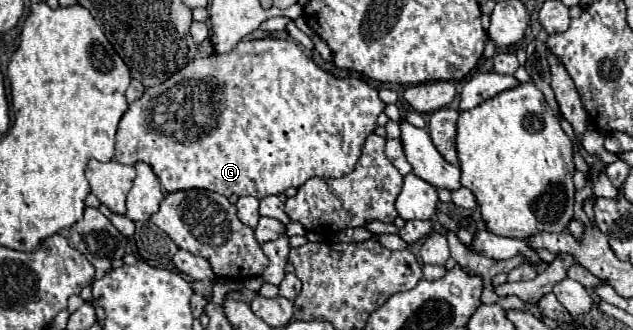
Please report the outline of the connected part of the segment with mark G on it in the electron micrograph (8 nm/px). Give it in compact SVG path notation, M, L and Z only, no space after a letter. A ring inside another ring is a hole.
M267 35L263 39L251 39L251 41L239 41L231 53L211 53L207 57L193 59L187 63L181 71L177 71L173 77L163 81L161 85L145 89L143 97L133 101L119 123L117 133L117 147L115 147L115 161L123 165L135 165L137 161L143 161L151 165L153 173L157 175L161 183L161 191L165 195L181 191L181 189L207 189L217 191L225 197L235 195L253 195L257 199L269 197L269 195L281 195L289 187L301 187L311 177L343 177L349 175L355 169L355 163L361 155L363 143L369 133L377 127L379 113L385 111L385 103L379 99L379 93L375 87L369 87L359 77L337 77L331 71L325 71L317 67L295 41L291 39L279 39L273 35Z

